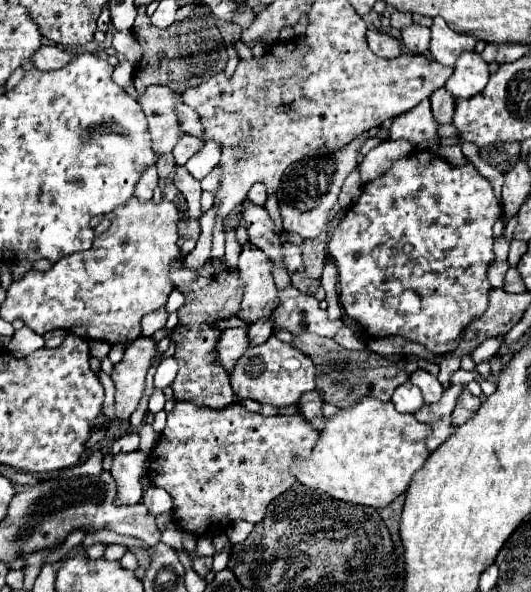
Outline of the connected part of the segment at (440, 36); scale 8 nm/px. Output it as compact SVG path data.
M435 17L431 25L431 57L441 65L453 65L463 51L473 51L477 39L473 35L455 33L447 27L445 19Z

